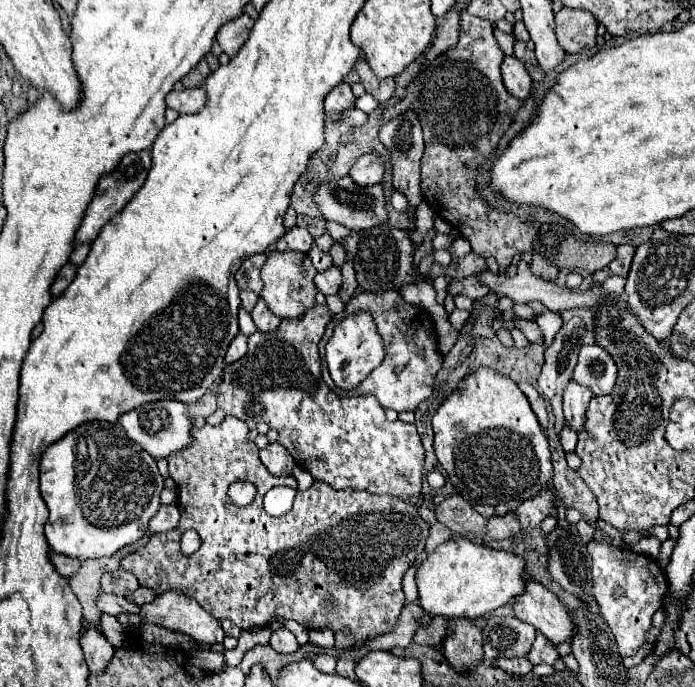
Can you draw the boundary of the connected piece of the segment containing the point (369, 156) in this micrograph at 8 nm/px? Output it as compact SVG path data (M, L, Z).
M366 152L362 154L356 164L350 170L350 178L356 180L356 184L360 186L372 186L382 182L384 178L384 162L380 158L380 154L376 152Z

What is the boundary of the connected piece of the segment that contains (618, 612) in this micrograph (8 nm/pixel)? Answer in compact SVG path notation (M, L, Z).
M604 538L600 544L592 540L588 548L592 556L594 600L598 602L608 626L612 628L620 656L632 656L644 646L652 616L662 606L664 596L668 592L668 580L656 560L626 550L614 550L608 544L608 538Z

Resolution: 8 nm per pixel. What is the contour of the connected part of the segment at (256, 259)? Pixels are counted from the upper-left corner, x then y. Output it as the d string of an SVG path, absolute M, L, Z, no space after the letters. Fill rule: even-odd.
M266 254L260 256L250 256L242 262L240 270L236 272L236 284L240 290L252 290L254 294L262 292L262 278L260 278L260 268L266 262Z

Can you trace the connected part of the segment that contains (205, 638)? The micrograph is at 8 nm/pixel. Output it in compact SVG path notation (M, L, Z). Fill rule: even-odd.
M174 590L156 596L156 600L146 604L140 614L148 622L184 632L206 644L218 644L224 638L224 630L214 616L200 608L196 600Z

